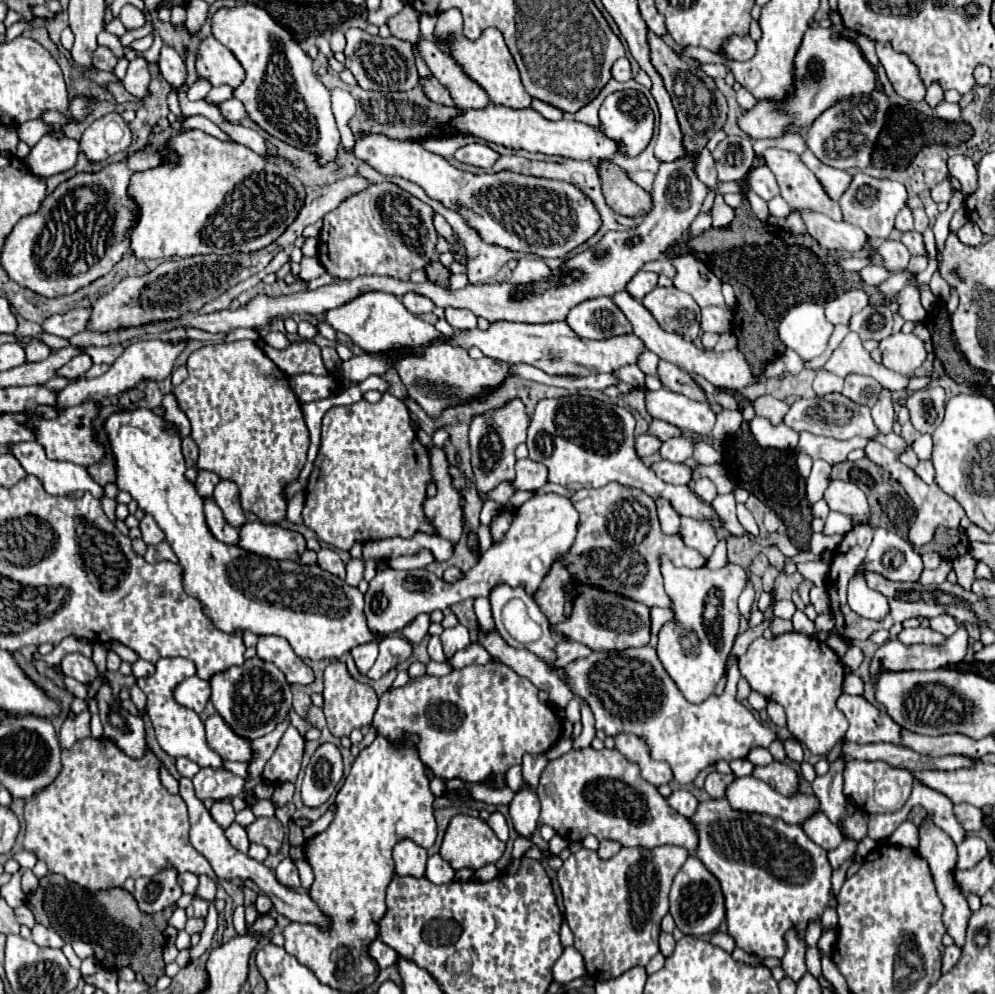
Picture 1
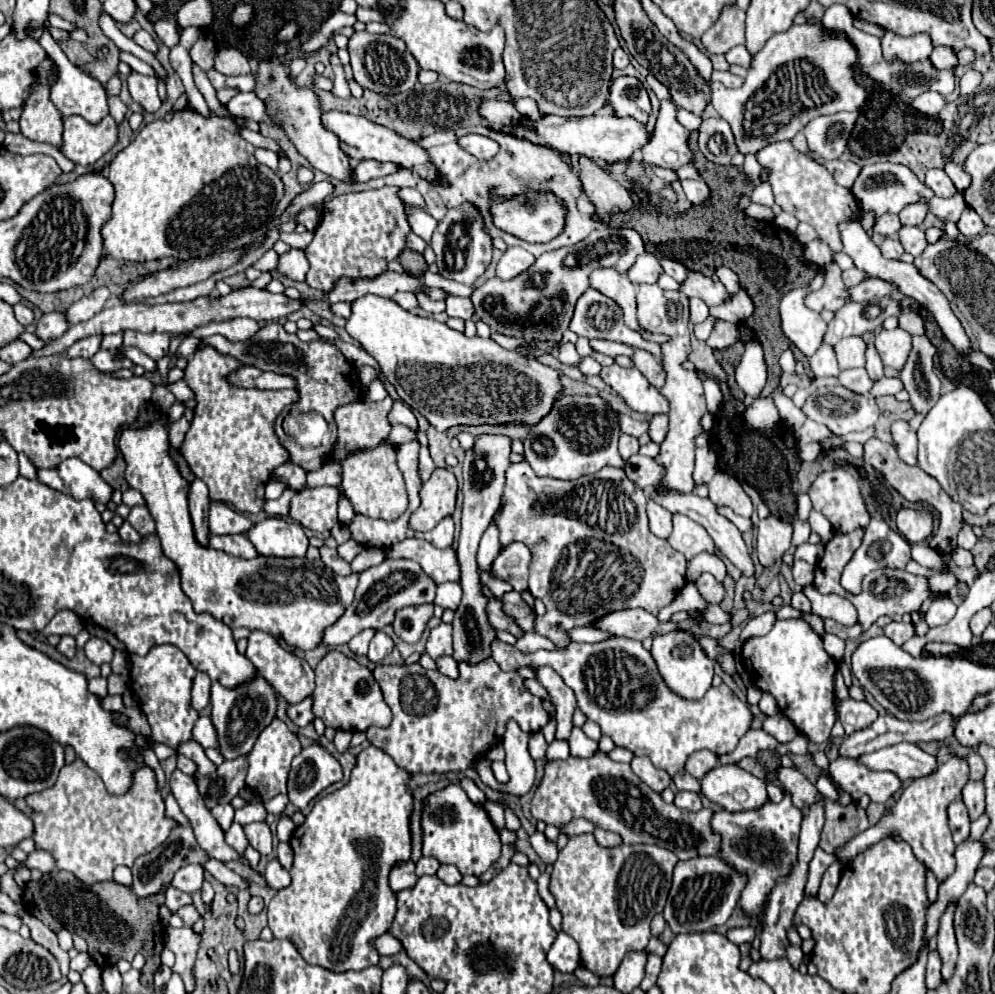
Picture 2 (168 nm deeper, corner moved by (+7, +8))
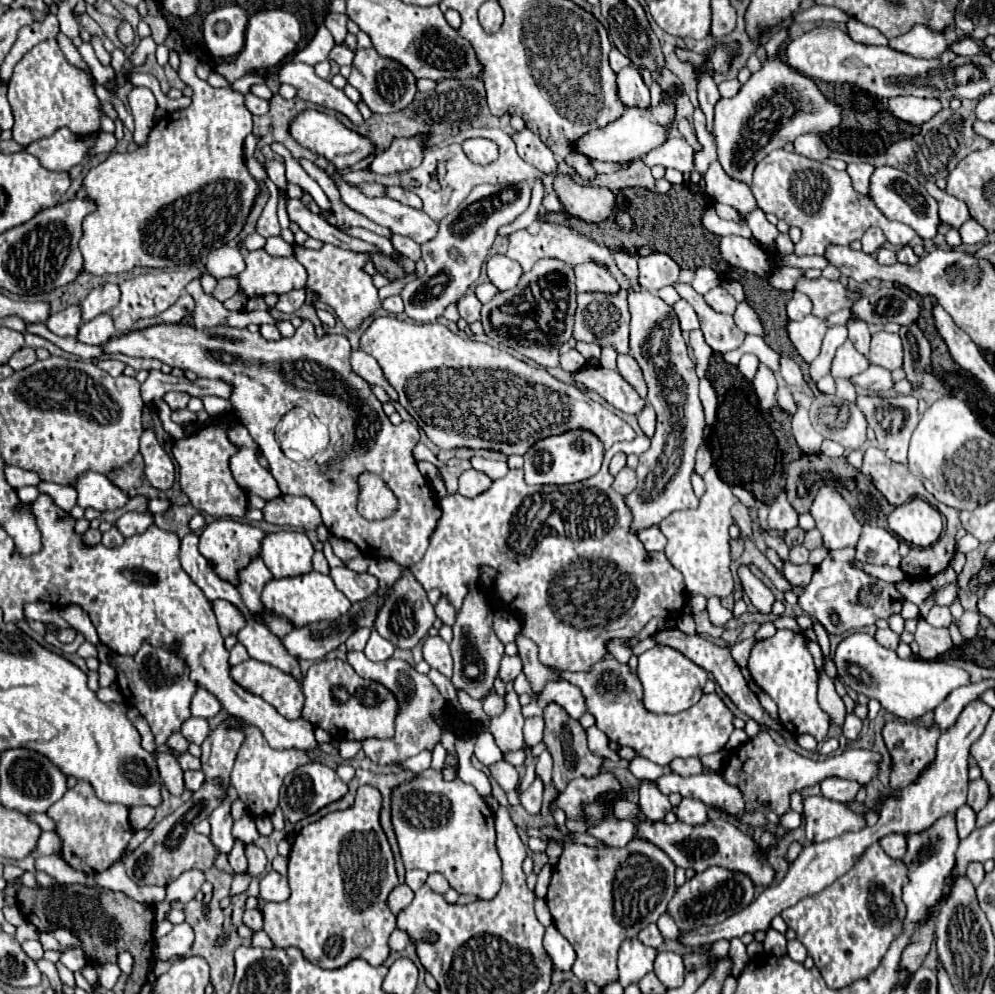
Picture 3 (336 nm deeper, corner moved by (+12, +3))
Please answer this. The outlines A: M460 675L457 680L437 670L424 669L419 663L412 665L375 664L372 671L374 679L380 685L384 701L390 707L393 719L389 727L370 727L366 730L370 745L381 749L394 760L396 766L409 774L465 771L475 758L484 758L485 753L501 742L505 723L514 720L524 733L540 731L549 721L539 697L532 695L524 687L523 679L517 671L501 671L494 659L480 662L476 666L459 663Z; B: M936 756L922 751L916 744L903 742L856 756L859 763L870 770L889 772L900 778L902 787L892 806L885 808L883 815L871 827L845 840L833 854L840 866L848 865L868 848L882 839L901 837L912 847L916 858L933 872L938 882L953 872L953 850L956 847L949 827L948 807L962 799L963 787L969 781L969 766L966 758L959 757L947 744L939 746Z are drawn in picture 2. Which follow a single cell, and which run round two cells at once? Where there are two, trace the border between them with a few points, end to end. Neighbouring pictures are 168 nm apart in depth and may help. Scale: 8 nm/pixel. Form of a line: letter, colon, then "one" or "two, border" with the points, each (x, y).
A: one
B: two, border (935, 756), (935, 767), (932, 771), (925, 775), (911, 778), (902, 785)

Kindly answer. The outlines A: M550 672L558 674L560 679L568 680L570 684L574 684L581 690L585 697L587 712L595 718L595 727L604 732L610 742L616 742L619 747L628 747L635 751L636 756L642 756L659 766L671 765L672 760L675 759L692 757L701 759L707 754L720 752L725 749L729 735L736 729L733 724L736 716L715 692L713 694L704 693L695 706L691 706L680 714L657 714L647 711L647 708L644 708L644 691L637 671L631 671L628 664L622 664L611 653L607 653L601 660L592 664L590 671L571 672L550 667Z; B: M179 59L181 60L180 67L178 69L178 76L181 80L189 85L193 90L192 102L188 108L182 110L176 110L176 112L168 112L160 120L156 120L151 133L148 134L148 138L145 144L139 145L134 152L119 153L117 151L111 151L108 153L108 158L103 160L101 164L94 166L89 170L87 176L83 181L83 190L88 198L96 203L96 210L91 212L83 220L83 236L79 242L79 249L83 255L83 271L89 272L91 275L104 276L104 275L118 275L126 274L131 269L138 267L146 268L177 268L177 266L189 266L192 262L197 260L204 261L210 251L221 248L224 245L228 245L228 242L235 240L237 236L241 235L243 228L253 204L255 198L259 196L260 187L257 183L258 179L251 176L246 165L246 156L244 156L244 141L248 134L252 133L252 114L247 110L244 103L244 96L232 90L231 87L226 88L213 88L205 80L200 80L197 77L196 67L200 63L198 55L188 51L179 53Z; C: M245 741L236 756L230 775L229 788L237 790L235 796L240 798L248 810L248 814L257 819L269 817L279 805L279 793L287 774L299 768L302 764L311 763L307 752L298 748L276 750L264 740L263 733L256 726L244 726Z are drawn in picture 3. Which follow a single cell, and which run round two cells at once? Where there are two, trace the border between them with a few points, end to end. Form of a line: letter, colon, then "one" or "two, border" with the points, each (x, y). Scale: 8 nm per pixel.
A: one
B: one
C: one

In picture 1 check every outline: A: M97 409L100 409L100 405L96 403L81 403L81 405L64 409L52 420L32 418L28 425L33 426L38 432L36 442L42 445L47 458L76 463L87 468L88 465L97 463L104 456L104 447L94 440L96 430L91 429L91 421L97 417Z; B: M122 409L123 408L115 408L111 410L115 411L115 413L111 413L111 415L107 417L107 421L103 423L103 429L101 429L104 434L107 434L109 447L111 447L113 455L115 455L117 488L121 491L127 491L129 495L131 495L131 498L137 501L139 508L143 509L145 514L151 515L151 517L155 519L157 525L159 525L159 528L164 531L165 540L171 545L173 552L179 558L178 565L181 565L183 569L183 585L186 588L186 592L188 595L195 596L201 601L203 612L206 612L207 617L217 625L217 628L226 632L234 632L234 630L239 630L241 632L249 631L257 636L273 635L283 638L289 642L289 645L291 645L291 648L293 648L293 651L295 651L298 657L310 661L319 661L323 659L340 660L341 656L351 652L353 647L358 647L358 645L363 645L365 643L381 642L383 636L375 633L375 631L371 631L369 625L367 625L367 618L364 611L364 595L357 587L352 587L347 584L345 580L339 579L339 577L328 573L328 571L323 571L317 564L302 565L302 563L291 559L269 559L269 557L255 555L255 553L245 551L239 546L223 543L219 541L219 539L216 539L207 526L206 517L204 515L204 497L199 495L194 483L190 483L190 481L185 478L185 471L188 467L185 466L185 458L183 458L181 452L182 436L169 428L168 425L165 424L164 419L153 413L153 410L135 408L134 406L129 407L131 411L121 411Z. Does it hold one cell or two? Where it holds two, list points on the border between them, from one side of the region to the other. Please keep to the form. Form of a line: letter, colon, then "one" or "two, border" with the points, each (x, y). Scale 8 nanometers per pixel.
A: one
B: one

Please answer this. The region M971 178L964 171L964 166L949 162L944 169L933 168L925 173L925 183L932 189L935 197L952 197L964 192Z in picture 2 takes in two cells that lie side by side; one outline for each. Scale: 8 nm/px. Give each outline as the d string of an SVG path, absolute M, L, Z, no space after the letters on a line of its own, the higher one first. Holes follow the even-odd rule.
M949 162L943 170L946 172L946 175L950 177L950 180L952 180L952 183L954 183L959 192L964 192L964 190L969 186L971 178L969 178L968 173L964 171L964 166L957 165L957 163L954 162Z
M933 168L928 170L925 173L925 183L932 189L935 197L952 197L959 192L943 169Z

